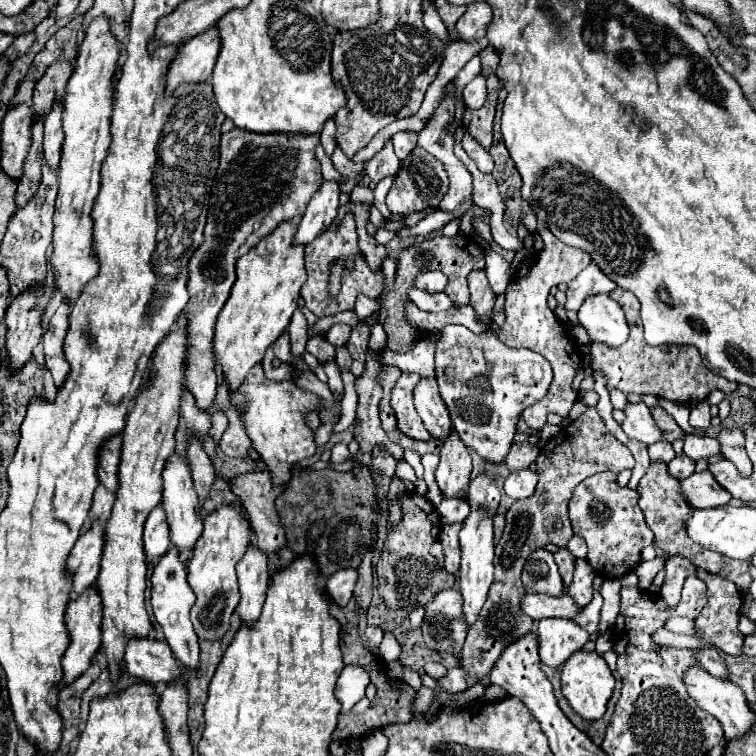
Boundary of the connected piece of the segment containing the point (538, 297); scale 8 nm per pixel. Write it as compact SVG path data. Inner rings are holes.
M540 229L538 233L544 239L544 251L534 255L534 263L532 263L528 277L510 281L510 285L506 288L506 305L504 305L506 325L496 331L496 335L500 337L500 341L504 345L508 345L512 349L532 349L552 363L554 379L552 379L552 385L550 385L546 397L540 399L536 405L530 405L522 413L522 419L536 431L542 429L548 413L558 413L562 417L568 417L574 401L578 399L578 393L572 389L570 383L572 383L572 379L574 379L574 375L582 363L580 347L574 341L570 341L564 327L560 323L556 323L556 317L554 317L552 309L548 307L546 297L554 285L570 283L584 267L590 265L588 253L574 249L570 245L564 245L548 229Z

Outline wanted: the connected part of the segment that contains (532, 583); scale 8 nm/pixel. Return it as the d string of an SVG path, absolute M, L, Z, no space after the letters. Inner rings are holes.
M544 549L530 553L522 571L522 585L526 593L546 593L560 597L564 593L564 585L554 563L554 555Z

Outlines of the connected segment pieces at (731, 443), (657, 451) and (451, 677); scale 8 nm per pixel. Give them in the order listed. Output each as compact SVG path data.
M722 429L718 433L718 441L722 445L720 451L724 453L724 457L732 461L744 477L748 477L752 473L752 463L744 449L744 433L740 429Z
M656 441L656 443L648 445L648 453L654 461L664 461L664 463L668 463L676 455L672 449L672 443L668 443L668 441Z
M456 667L456 669L448 669L448 675L438 679L440 683L440 689L448 691L448 693L458 693L458 691L464 691L466 689L466 673Z

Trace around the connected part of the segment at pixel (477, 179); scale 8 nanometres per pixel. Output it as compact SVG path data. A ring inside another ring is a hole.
M454 143L454 153L456 157L464 163L464 167L470 171L472 175L472 201L478 207L484 207L490 211L490 229L492 229L492 237L494 241L502 247L502 249L512 249L512 251L522 251L524 245L518 237L510 235L504 227L504 199L498 193L498 185L496 179L488 173L480 173L478 167L472 163L472 159L464 153L460 143Z

